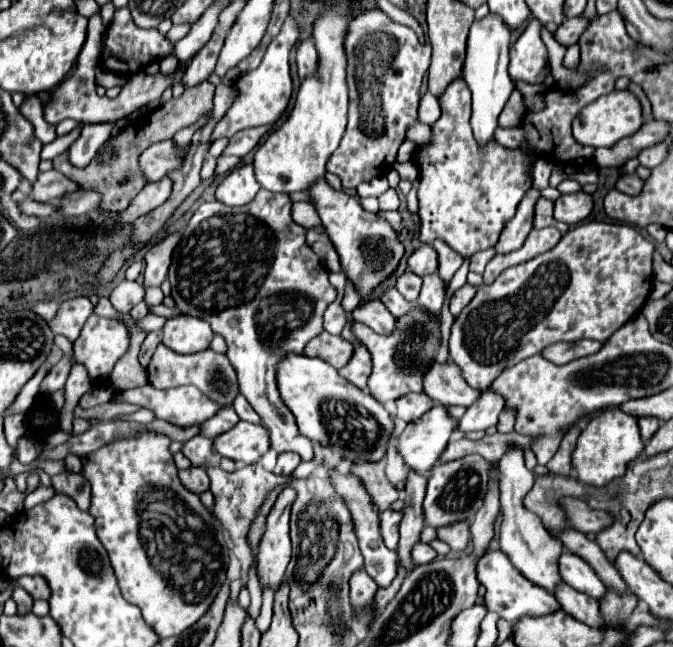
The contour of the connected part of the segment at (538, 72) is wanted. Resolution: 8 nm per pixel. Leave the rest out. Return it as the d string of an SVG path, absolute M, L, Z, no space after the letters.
M532 19L510 51L510 77L524 83L542 83L550 71L548 51L540 39L540 23Z

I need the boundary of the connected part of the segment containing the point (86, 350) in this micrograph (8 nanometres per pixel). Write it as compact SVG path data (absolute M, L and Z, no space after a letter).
M92 315L84 323L80 337L74 341L74 359L86 367L92 381L108 379L116 361L128 347L130 333L124 323Z

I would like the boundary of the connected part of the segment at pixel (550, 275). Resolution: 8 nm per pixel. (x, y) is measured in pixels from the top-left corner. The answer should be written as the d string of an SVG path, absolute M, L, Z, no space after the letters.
M588 221L572 227L566 235L562 235L554 249L532 261L506 269L492 285L478 289L474 299L452 323L448 341L450 359L460 367L462 379L472 389L484 391L506 367L540 353L552 343L578 339L594 339L600 343L608 341L612 333L628 323L648 299L652 289L652 253L654 243L642 237L632 225Z

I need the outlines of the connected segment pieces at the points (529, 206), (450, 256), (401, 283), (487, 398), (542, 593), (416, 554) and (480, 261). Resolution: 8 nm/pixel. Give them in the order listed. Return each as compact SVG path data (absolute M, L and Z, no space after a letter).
M534 187L528 191L528 195L524 195L524 199L520 201L520 207L516 211L516 215L508 223L508 229L502 231L500 241L494 247L498 253L510 253L510 251L516 251L518 247L524 245L528 233L532 231L534 205L536 205L538 197L540 197L540 191L536 191Z
M442 241L432 243L432 247L438 253L438 275L448 283L452 275L458 271L458 267L464 263L464 259L456 251L452 251L448 245L444 245Z
M404 271L398 281L396 281L396 289L408 299L408 301L416 301L418 293L420 293L420 285L422 285L422 277L414 275L412 271Z
M484 391L480 399L466 409L464 417L458 421L460 433L470 431L486 431L488 427L494 427L498 423L498 415L504 409L498 395L492 395L490 391Z
M488 549L480 555L480 559L476 563L476 579L486 587L486 595L484 595L486 609L490 613L498 613L506 621L514 623L522 615L540 617L540 615L548 615L550 611L560 609L560 605L556 603L556 599L550 591L540 589L538 585L530 583L524 575L520 575L520 571L516 571L512 567L512 563L508 561L508 557L498 549L496 551Z
M416 543L416 545L412 547L412 561L414 561L416 565L430 563L434 557L436 557L436 551L434 551L430 545L426 545L426 543Z
M486 249L486 251L478 251L478 253L474 253L474 255L470 257L470 271L474 271L474 273L482 273L484 267L486 267L486 263L488 263L494 255L496 255L494 249Z

